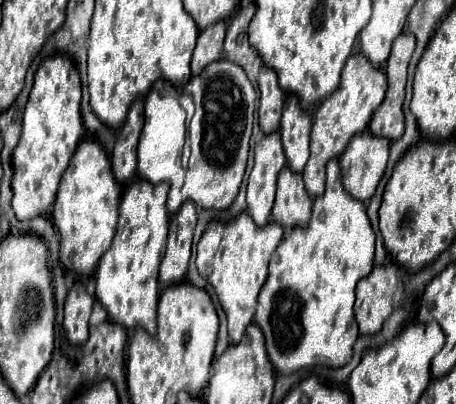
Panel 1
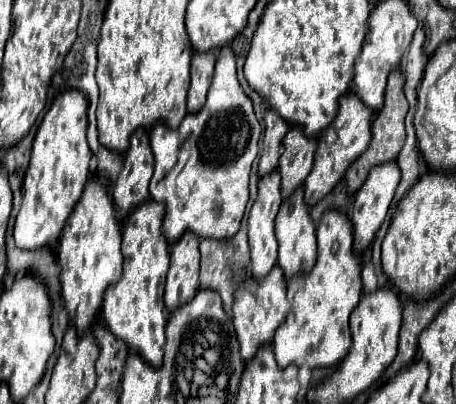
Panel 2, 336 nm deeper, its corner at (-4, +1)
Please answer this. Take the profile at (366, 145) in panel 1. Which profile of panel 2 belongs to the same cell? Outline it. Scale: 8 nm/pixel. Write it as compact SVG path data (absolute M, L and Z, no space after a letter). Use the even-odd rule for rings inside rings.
M388 162L372 168L372 174L368 174L364 186L356 192L350 222L354 230L354 252L358 256L362 256L380 230L398 182L400 170L396 170L396 162Z

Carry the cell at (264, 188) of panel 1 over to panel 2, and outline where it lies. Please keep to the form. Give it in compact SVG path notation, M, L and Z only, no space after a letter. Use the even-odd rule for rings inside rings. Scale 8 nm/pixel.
M278 170L264 176L258 184L258 198L248 218L248 242L252 250L250 274L262 280L278 260L278 242L274 234L274 218L282 204Z

